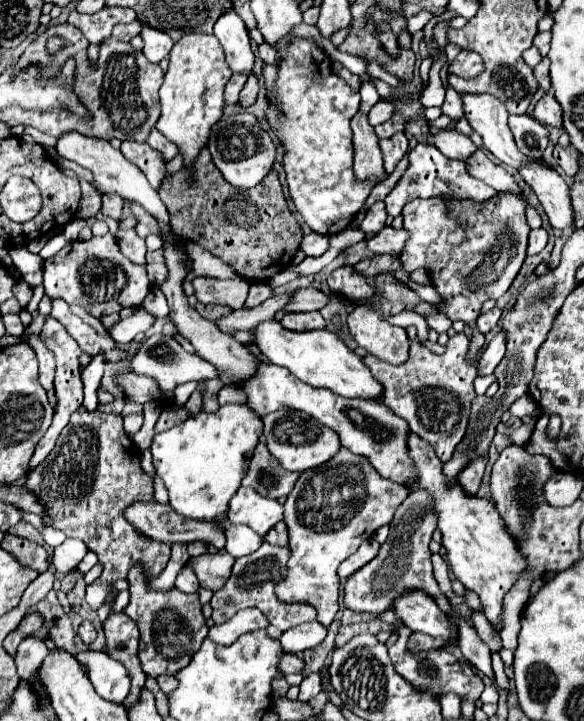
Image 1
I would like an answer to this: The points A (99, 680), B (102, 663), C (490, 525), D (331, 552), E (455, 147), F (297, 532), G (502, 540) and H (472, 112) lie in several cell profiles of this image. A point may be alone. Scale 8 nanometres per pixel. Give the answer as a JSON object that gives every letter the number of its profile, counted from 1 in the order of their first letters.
{"A":1,"B":1,"C":2,"D":3,"E":4,"F":3,"G":2,"H":5}

